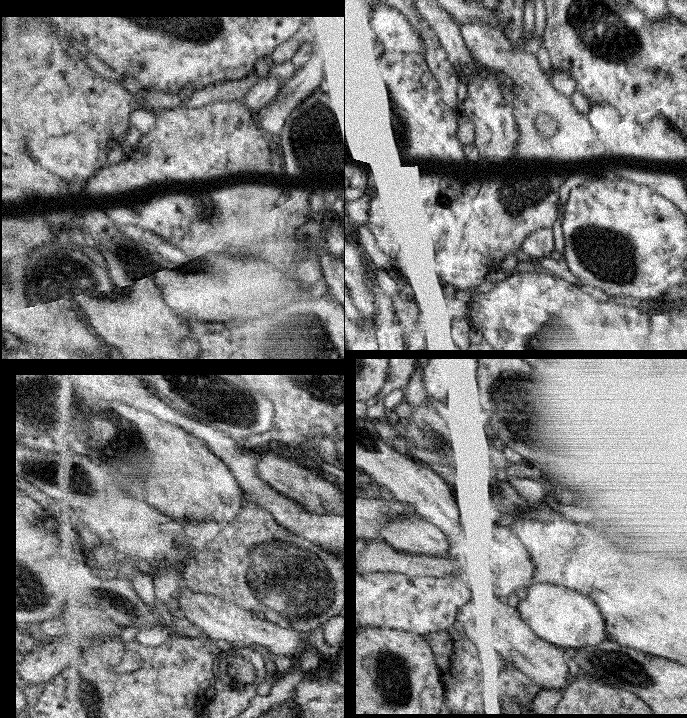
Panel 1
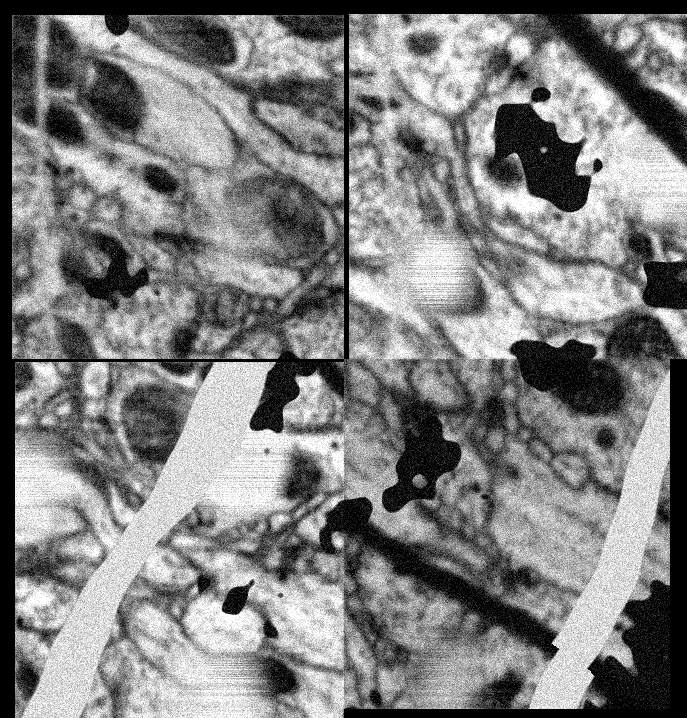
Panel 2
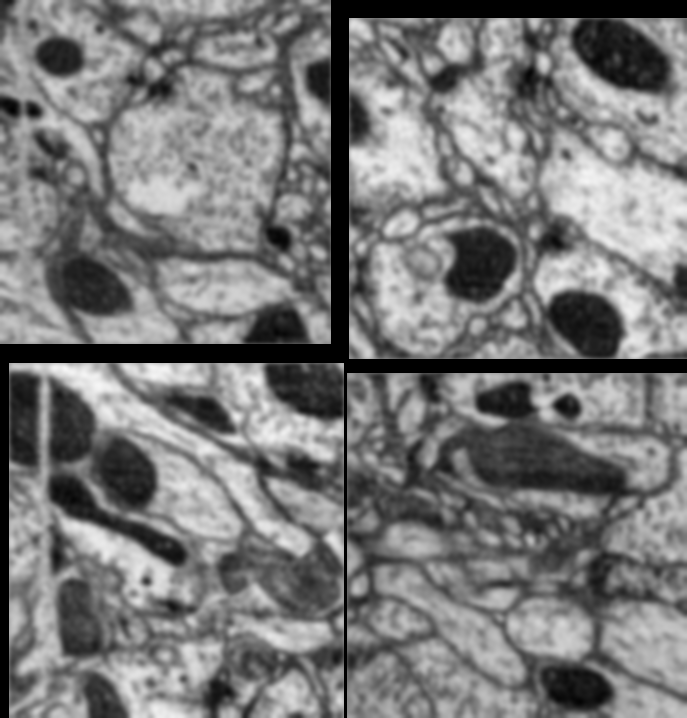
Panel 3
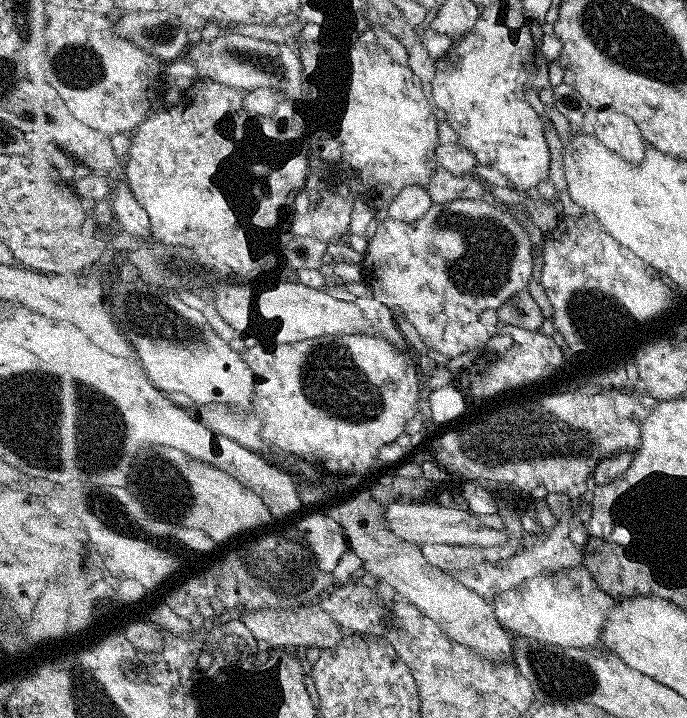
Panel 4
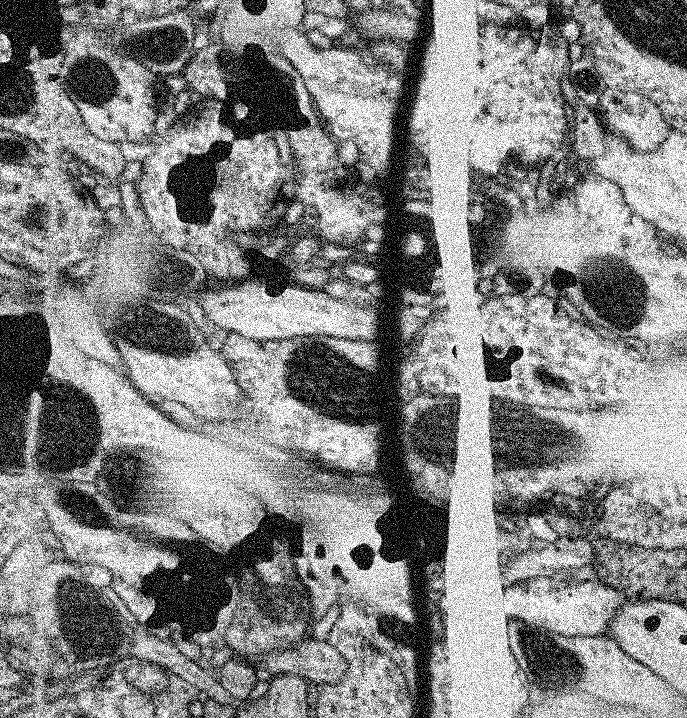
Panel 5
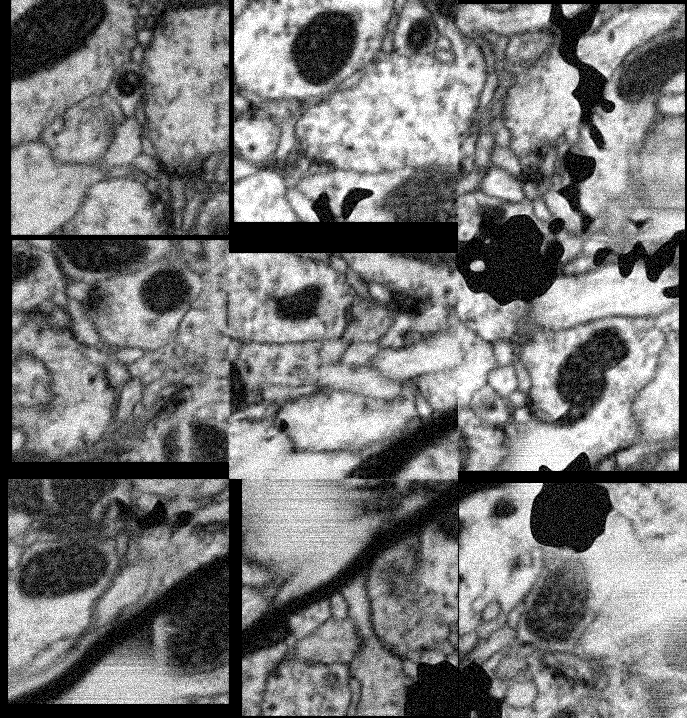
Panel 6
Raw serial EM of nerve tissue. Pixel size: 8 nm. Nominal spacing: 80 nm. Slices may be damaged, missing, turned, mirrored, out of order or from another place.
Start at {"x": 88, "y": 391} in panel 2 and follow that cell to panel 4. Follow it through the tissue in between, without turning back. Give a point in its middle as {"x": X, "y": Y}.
{"x": 448, "y": 404}

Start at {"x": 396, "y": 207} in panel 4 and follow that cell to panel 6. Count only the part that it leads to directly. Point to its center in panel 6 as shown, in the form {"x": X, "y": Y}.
{"x": 496, "y": 183}

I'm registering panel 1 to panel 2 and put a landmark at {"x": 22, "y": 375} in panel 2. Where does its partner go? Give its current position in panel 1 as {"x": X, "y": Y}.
{"x": 361, "y": 367}

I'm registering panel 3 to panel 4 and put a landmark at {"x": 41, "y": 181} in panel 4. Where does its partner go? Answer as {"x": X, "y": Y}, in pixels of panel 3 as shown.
{"x": 24, "y": 171}

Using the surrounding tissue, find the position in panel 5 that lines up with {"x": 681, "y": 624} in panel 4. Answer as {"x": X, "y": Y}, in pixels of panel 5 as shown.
{"x": 677, "y": 613}

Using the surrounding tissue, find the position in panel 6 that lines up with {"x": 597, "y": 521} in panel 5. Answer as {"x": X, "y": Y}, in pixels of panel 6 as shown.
{"x": 353, "y": 317}

